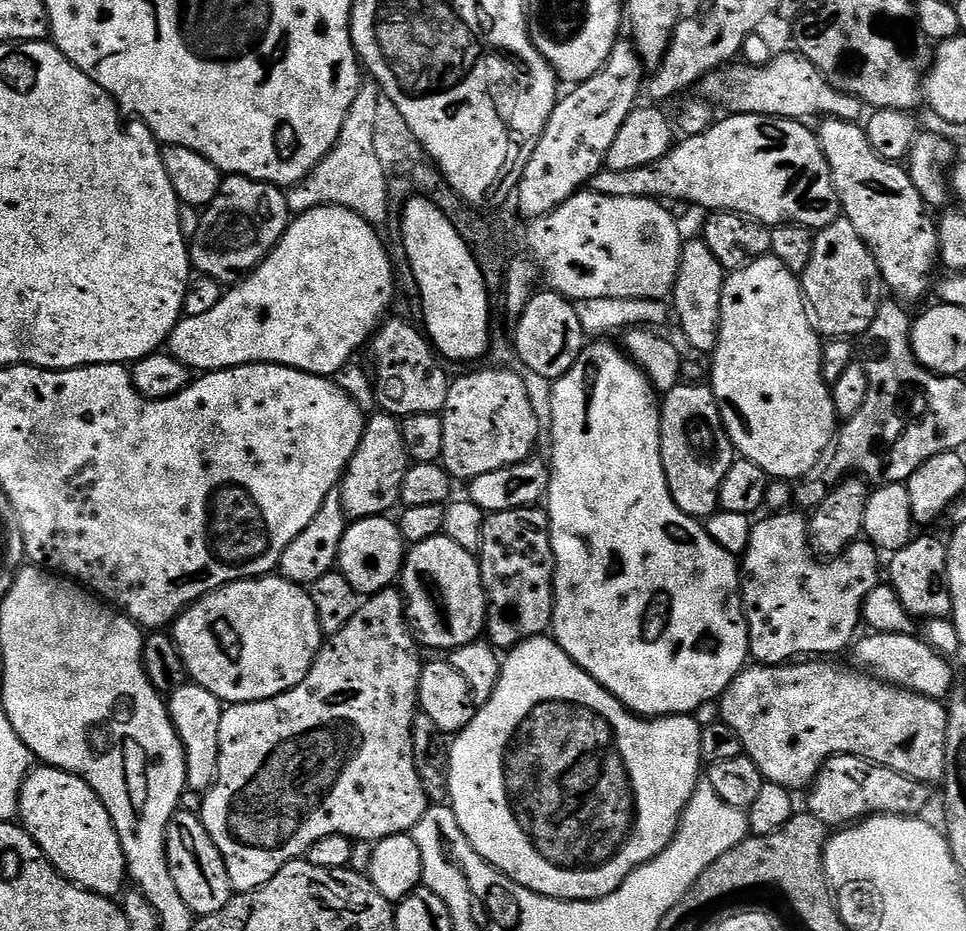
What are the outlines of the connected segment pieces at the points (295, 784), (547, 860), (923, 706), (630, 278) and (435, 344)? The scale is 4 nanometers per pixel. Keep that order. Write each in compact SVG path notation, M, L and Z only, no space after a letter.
M395 587L383 588L381 592L369 595L361 603L354 618L346 622L344 629L321 647L320 655L312 663L310 674L306 674L306 678L298 687L283 692L272 700L229 704L224 708L218 730L218 774L211 788L203 793L204 805L198 808L198 815L214 846L218 846L222 854L233 893L253 892L255 888L261 888L266 882L270 882L270 878L274 878L274 874L278 874L278 870L282 870L282 866L292 860L301 859L311 850L314 842L322 842L322 838L347 836L353 842L385 840L391 836L411 833L422 814L426 814L430 801L424 792L424 782L414 766L412 749L412 727L418 711L416 695L422 667L419 651L421 652L418 641L412 629L408 627L403 595Z
M547 635L535 636L526 642L522 642L517 648L511 649L503 657L500 666L500 677L498 678L498 686L494 690L494 694L490 698L490 702L479 705L476 717L470 722L470 726L463 728L461 732L455 733L454 739L451 741L448 750L448 771L446 773L447 799L450 801L450 807L454 818L458 818L458 826L462 826L462 834L466 834L466 838L470 842L470 846L474 846L474 850L485 862L491 864L504 876L509 876L515 884L520 884L526 890L530 890L539 896L548 896L551 900L601 900L610 894L614 894L614 890L618 890L622 886L622 882L626 882L626 878L634 868L641 868L644 864L649 864L650 861L662 854L662 850L668 848L668 843L674 838L676 828L680 825L680 816L686 810L686 806L690 802L690 798L698 791L699 782L702 780L702 761L700 758L700 729L701 721L696 721L695 715L689 714L686 716L657 716L655 718L643 718L637 716L634 712L629 712L625 708L622 701L614 698L614 694L610 694L605 688L594 679L593 676L586 670L582 670L574 661L571 660L560 649L559 644L555 639L549 638Z
M789 662L775 666L748 666L740 675L732 679L732 684L724 691L718 701L720 707L719 719L738 738L744 747L744 755L749 756L758 766L758 770L764 775L765 781L770 784L777 784L789 790L807 789L812 779L818 774L818 770L832 756L860 756L864 760L870 760L873 764L881 764L895 772L901 772L911 780L919 780L925 786L939 785L944 778L944 767L946 766L946 726L948 725L948 710L941 701L931 700L925 696L918 696L913 692L906 692L903 688L893 688L890 684L882 684L873 680L871 676L859 671L847 672L832 662Z
M581 190L550 214L531 221L528 228L528 248L531 259L542 273L549 289L567 300L628 300L654 299L667 301L678 278L678 266L686 243L680 237L676 220L663 208L659 199L614 198L591 190Z
M413 195L413 200L404 204L404 213L400 216L400 240L404 243L404 256L408 259L408 268L412 271L412 280L420 291L420 308L424 311L423 331L426 333L433 349L445 361L480 360L488 352L488 343L492 340L492 312L488 309L490 293L478 270L478 262L472 256L470 246L454 230L450 218L438 210L425 196Z

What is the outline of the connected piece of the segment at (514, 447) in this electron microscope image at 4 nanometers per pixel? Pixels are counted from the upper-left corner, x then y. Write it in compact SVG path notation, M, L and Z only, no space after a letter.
M488 368L485 372L472 372L469 376L460 376L448 385L446 402L442 413L444 421L444 455L442 467L453 481L470 482L475 476L490 474L494 470L509 468L529 459L536 448L536 439L540 436L540 420L536 417L536 408L532 405L532 396L528 393L528 384L516 372L507 372L504 368Z

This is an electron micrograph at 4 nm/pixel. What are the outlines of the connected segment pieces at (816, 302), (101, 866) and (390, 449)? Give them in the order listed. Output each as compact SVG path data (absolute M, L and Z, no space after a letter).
M846 219L835 220L830 226L815 233L814 254L810 254L810 266L802 273L804 303L816 325L816 331L824 338L860 338L874 322L874 314L882 299L882 281L880 271L870 254L870 250L858 238L858 230L850 226Z
M33 767L28 777L24 779L20 791L18 820L24 831L28 832L33 842L40 847L44 857L70 883L85 888L87 892L109 898L119 897L125 891L128 867L124 861L122 842L114 830L114 822L106 806L102 806L98 794L94 794L94 790L82 778L64 772L60 768Z
M383 410L377 413L377 416L367 417L362 442L338 485L344 514L349 521L391 513L391 508L400 504L402 478L406 478L406 470L410 467L408 451L402 442L400 420Z

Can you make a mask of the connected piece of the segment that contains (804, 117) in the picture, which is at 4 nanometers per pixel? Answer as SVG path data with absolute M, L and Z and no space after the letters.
M795 51L792 52L784 52L781 56L780 53L773 55L772 60L764 68L728 66L723 71L717 70L704 77L702 88L708 92L724 92L724 100L728 103L727 111L732 114L745 112L755 116L781 116L783 120L799 120L801 122L811 121L811 116L816 116L815 118L844 120L848 124L857 123L861 119L859 116L865 115L866 105L862 101L830 86L830 82L826 82L823 74L805 56L799 55Z

